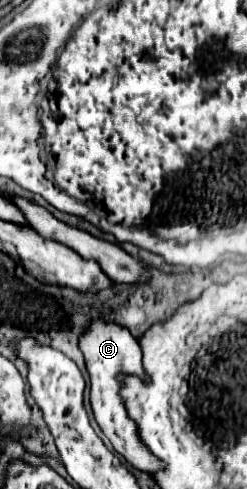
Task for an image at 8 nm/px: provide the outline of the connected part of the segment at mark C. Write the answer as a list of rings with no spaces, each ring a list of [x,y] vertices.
[[[101,318],[93,320],[89,328],[83,332],[79,340],[79,348],[85,358],[85,368],[89,372],[89,382],[91,382],[91,392],[89,392],[89,404],[95,416],[95,422],[99,424],[101,432],[109,438],[111,448],[121,454],[133,468],[143,470],[143,472],[153,472],[161,470],[163,462],[157,460],[139,440],[137,426],[133,420],[129,420],[123,400],[119,396],[119,384],[117,384],[117,374],[135,374],[135,376],[145,376],[143,366],[141,366],[141,346],[139,342],[131,336],[127,328],[121,328],[117,324],[103,322]]]

